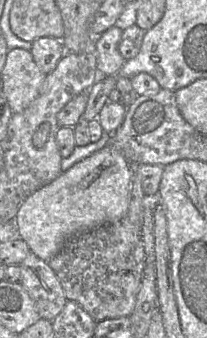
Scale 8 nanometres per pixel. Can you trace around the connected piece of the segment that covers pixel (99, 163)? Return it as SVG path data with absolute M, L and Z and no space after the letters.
M110 144L62 172L58 178L27 197L16 214L19 236L38 258L48 262L74 235L127 217L132 189L132 166Z

